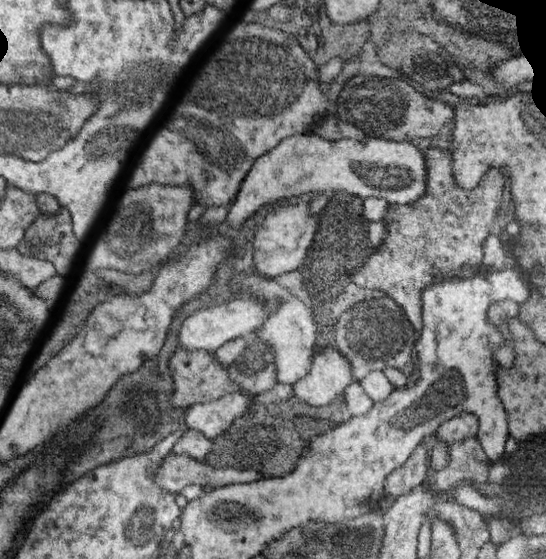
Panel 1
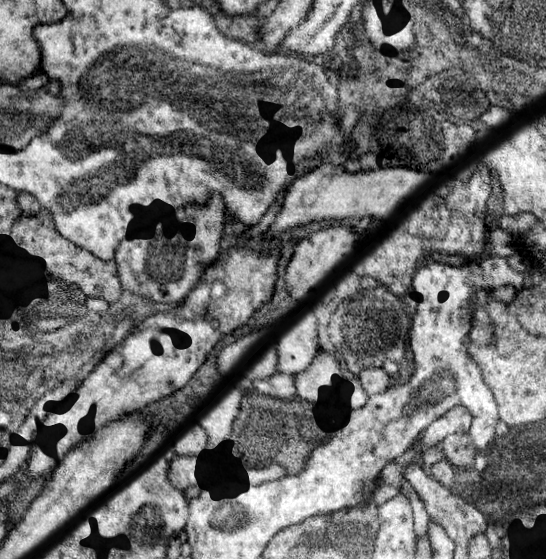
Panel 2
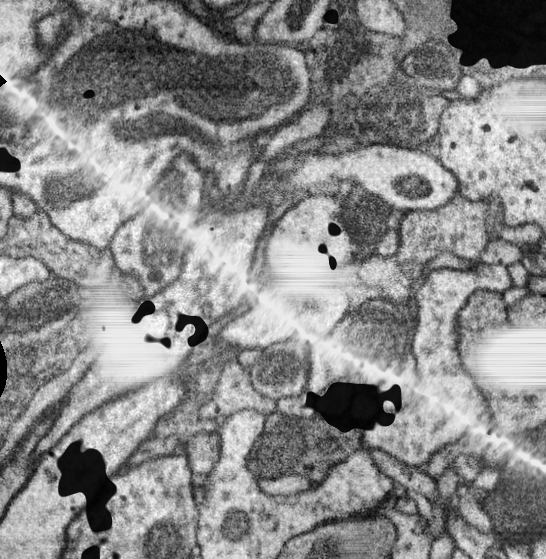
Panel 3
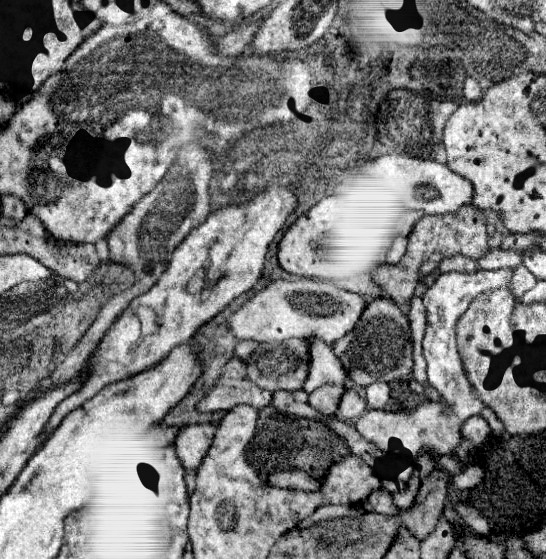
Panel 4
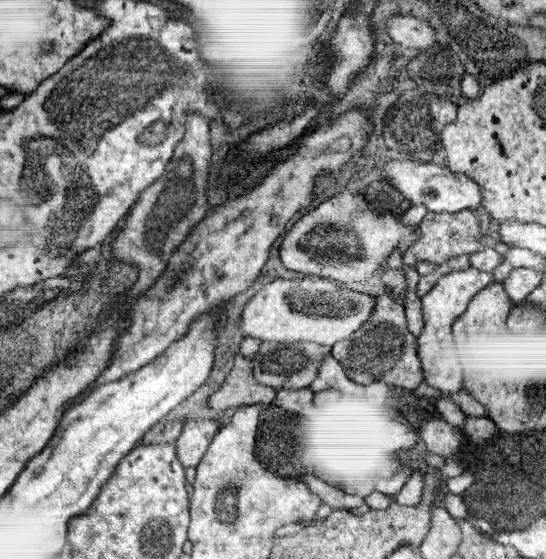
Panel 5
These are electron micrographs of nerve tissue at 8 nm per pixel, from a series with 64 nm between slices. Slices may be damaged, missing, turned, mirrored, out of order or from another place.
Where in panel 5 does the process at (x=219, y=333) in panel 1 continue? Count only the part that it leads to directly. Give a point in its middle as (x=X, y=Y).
(x=315, y=310)

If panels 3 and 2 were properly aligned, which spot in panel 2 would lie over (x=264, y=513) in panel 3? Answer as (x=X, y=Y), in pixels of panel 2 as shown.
(x=252, y=502)

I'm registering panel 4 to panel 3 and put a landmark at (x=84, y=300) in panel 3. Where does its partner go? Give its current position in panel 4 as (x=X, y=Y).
(x=77, y=295)

